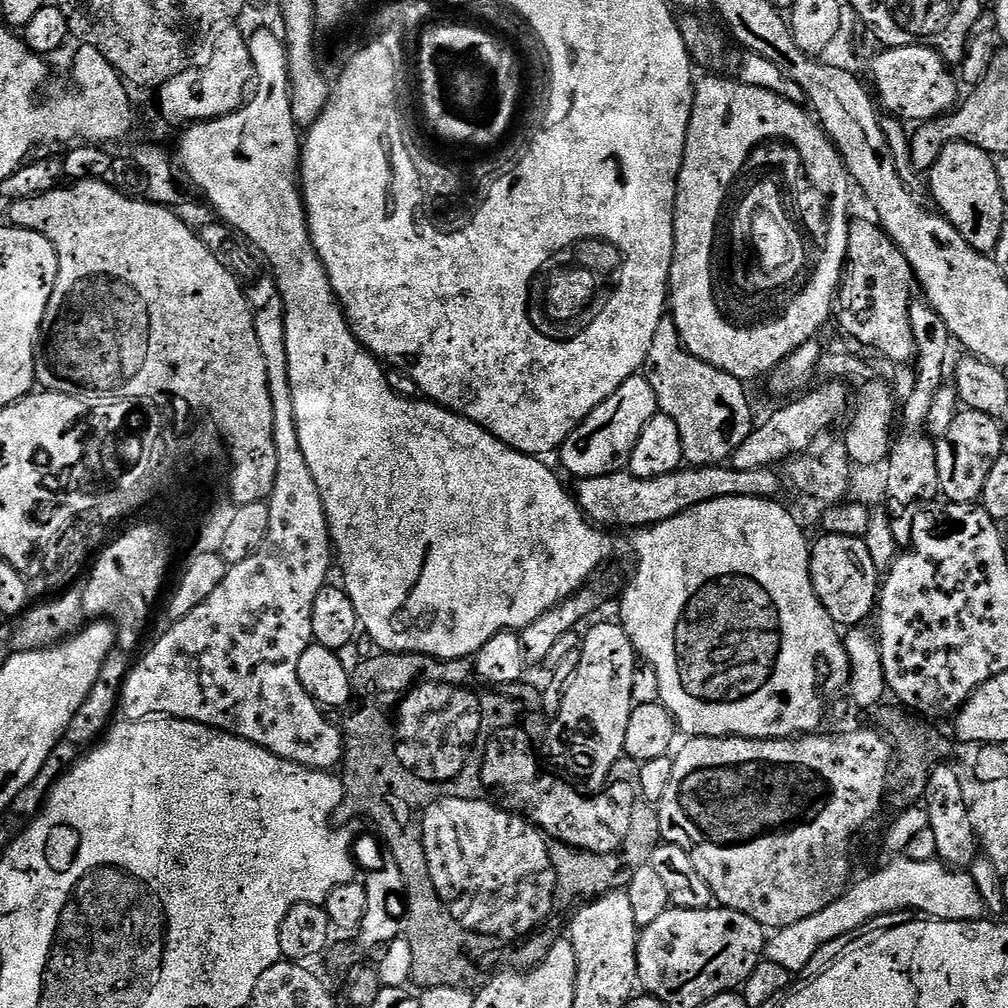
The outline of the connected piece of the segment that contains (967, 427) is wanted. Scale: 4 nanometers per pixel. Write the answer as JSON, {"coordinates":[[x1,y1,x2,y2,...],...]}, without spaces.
{"coordinates":[[978,410,957,411,946,430,935,441,938,458,938,482,940,496,950,504,976,504,982,494,982,486,986,486,994,462,1005,455,1004,436,1000,433,997,417,987,416]]}

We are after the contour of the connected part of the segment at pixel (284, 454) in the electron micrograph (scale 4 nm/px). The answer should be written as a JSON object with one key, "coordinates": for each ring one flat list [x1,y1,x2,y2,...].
{"coordinates":[[271,274,265,276,256,276,249,284,246,284,246,295,250,314,254,318,254,334,258,334,258,347,262,349,262,362,264,363,264,373,268,379,268,393,272,403,272,440,276,443,276,480,272,483,272,494,268,497,268,533,262,542,262,546,250,558,229,567,226,578,222,578,222,586,206,598,186,618,175,621,171,625,169,632,164,632,160,636,160,641,141,658,140,661,131,665,130,671,124,677,122,691,119,694,119,703,124,706,125,721,146,720,149,718,171,718,174,720,189,720,195,724,201,724,207,728,217,728,219,732,229,732,231,736,240,736,246,742,254,742,270,754,274,754,283,760,289,760,295,764,301,764,307,768,316,768,319,772,326,772,336,767,344,759,344,733,339,727,336,728,328,721,329,713,321,705,317,704,310,694,298,682,298,658,308,649,312,643,312,615,314,614,314,598,318,598,318,590,322,590,328,583,328,567,334,564,334,549,332,547,332,536,328,533,328,519,322,506,322,498,318,494,318,486,314,482,314,474,310,474,310,466,306,466,306,454,302,454,302,446,298,442,298,426,296,425,296,415,294,414,294,398,290,390,290,366,286,358,286,322,284,321,284,295,278,290,276,277]]}

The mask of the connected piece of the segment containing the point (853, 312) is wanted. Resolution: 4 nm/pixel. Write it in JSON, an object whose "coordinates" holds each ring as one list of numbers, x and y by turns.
{"coordinates":[[853,219,848,229,847,250,844,271,836,295,836,320,843,332,864,346,878,350,892,362,900,364,913,359,915,344,910,326,909,306,912,301,911,288,914,288,912,268,896,243,885,234,879,223,873,219]]}

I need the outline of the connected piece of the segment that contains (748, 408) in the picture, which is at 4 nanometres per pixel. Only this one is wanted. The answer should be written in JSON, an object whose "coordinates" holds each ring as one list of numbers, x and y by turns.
{"coordinates":[[672,319,658,322,658,330,654,330,654,342,650,342,650,354,646,354,642,375,650,382,650,390,654,390,657,409,663,415,674,418,674,426,678,426,685,465,705,468,707,464,731,461,734,450,746,442,751,434,754,419,752,404,744,389,747,388,745,381,690,354,681,342]]}

